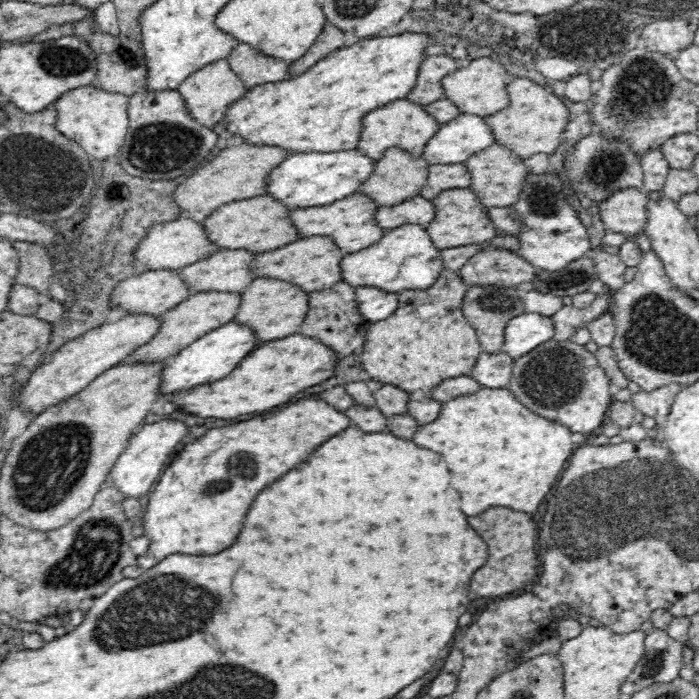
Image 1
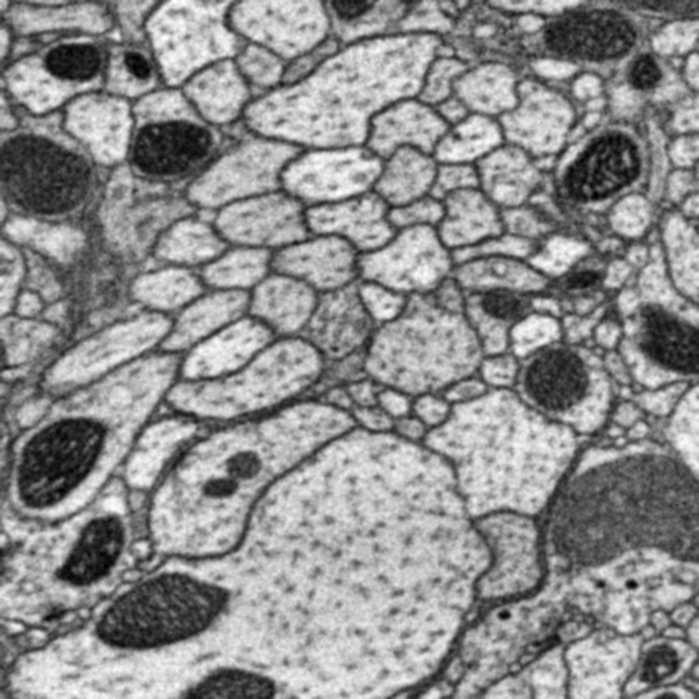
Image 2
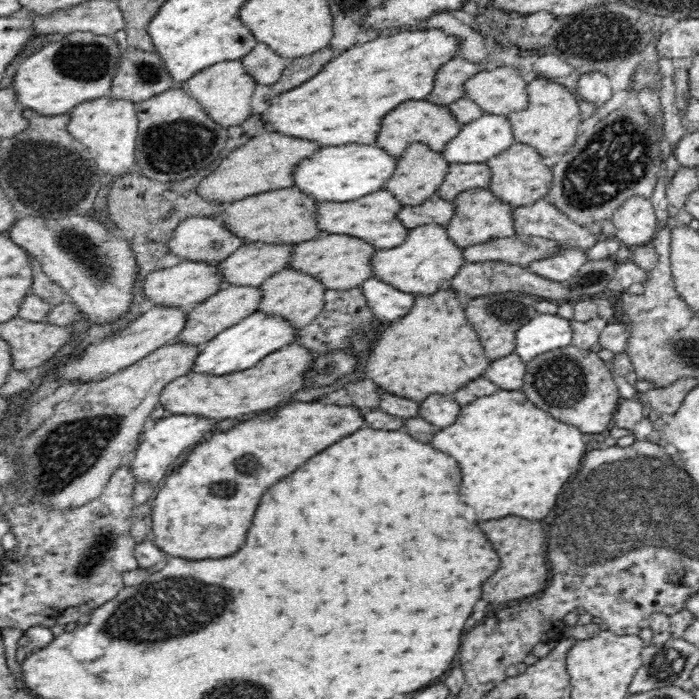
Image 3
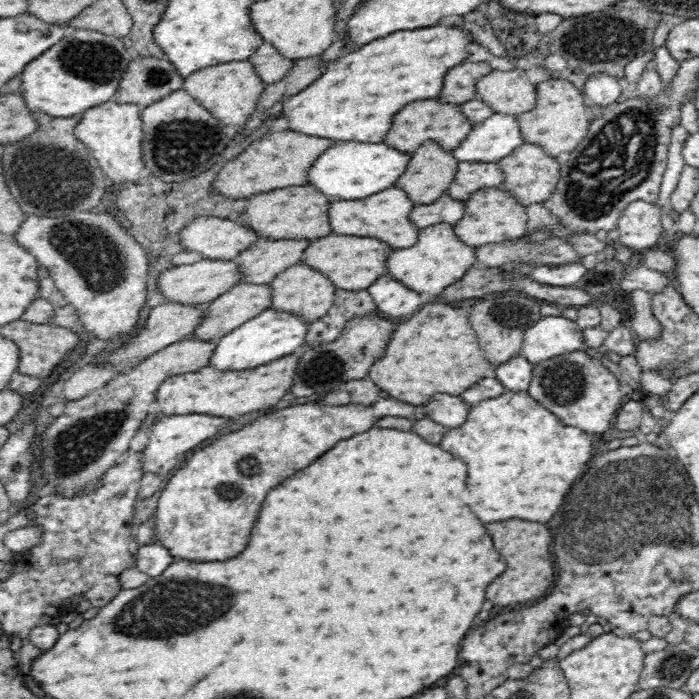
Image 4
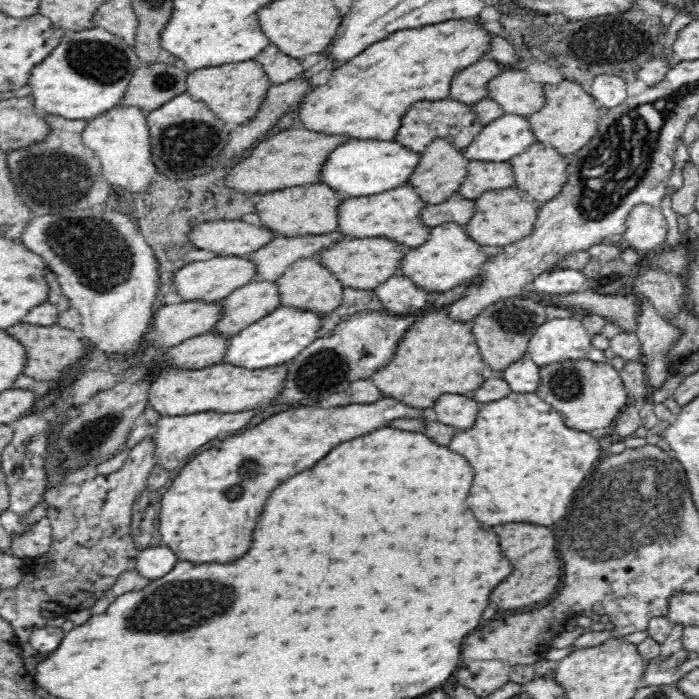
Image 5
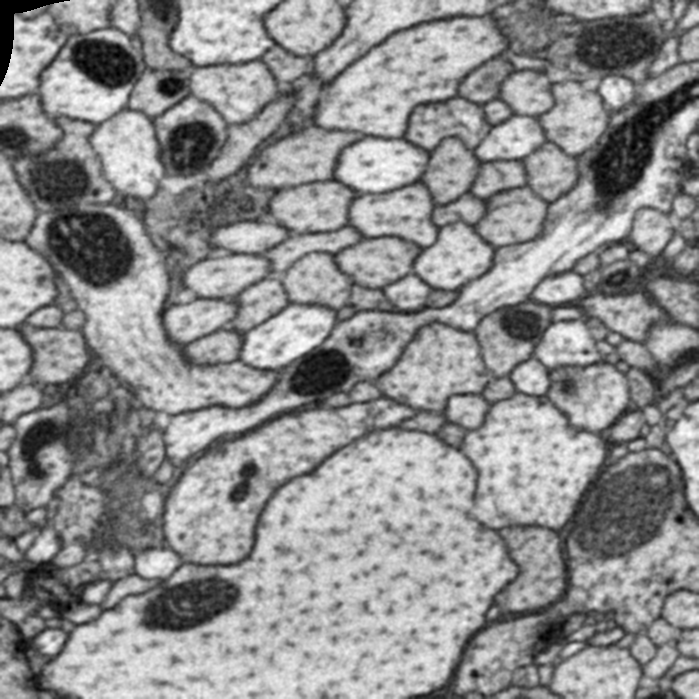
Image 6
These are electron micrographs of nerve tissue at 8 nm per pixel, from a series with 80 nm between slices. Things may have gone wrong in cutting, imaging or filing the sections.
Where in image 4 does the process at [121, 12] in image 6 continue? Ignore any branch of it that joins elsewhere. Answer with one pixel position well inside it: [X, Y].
[109, 15]

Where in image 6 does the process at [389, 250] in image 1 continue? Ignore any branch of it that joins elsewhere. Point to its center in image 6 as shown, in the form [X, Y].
[461, 255]

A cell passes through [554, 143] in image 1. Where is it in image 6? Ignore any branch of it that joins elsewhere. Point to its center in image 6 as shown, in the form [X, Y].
[578, 121]

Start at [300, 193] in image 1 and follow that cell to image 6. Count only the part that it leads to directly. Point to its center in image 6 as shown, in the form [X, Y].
[375, 166]

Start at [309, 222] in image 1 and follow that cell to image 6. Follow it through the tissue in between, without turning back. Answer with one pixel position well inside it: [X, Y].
[408, 213]

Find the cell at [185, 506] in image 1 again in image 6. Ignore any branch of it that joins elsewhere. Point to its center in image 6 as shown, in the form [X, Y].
[205, 522]

